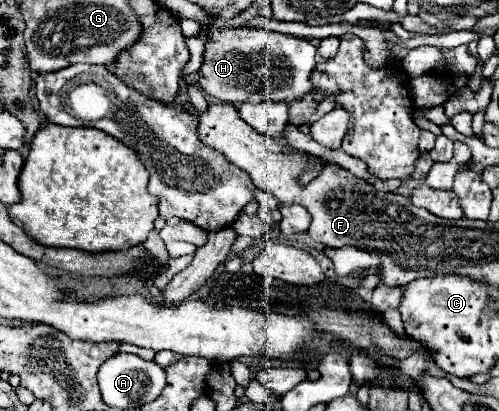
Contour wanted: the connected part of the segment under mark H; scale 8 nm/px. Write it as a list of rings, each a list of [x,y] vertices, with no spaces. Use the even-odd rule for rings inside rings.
[[[226,26],[208,28],[202,66],[198,70],[200,88],[224,104],[244,102],[294,102],[312,90],[310,74],[316,66],[316,48],[306,38],[278,34],[266,28]]]

